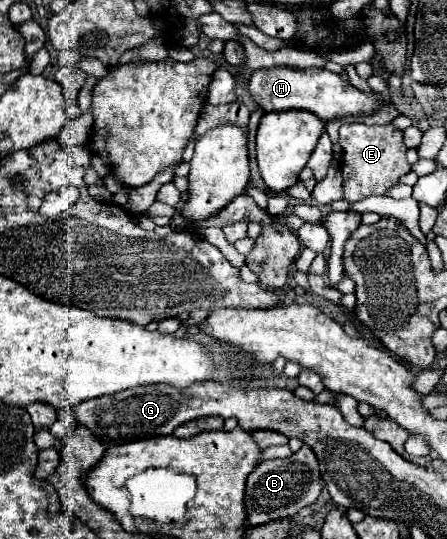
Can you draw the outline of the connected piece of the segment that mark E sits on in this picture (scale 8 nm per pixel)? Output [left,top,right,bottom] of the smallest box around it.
[340,123,410,199]

